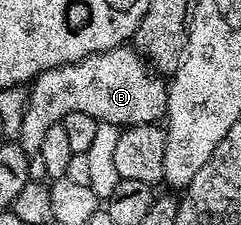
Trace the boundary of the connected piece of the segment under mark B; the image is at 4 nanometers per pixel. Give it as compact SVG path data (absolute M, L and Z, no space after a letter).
M128 45L115 47L98 55L80 59L77 63L67 63L62 67L44 71L33 79L28 91L28 105L25 117L22 119L18 142L28 156L36 157L39 156L42 141L45 140L46 133L51 127L56 123L63 123L65 117L75 111L90 111L97 123L107 125L109 128L123 129L147 123L159 124L165 118L167 109L168 83L159 74L154 73L153 68L139 51Z

